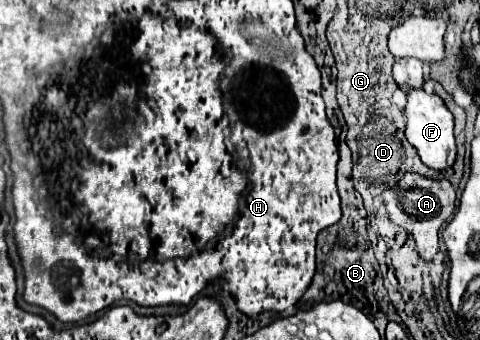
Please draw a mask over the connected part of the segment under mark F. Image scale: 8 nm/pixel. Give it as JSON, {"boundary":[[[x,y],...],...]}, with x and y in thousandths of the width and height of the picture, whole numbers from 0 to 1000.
{"boundary":[[[854,265],[846,306],[846,406],[871,441],[875,471],[908,500],[925,506],[950,476],[950,418],[946,418],[946,353],[938,324],[925,312],[917,282],[896,282],[883,265]]]}

